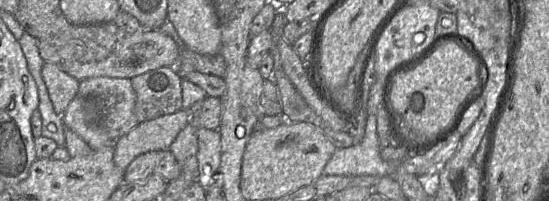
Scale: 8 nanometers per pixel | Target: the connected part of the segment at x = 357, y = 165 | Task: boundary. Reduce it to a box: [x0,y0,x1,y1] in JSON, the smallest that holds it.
[323,115,400,176]

